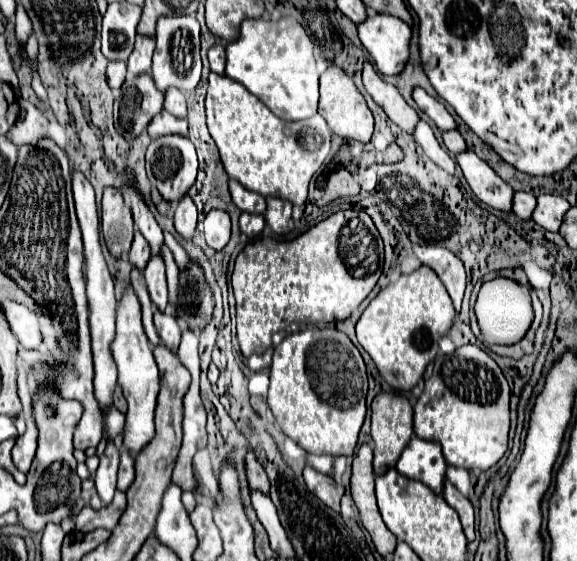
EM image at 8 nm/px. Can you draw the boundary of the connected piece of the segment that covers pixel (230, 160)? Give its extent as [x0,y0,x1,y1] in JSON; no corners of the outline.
[205,72,331,206]

